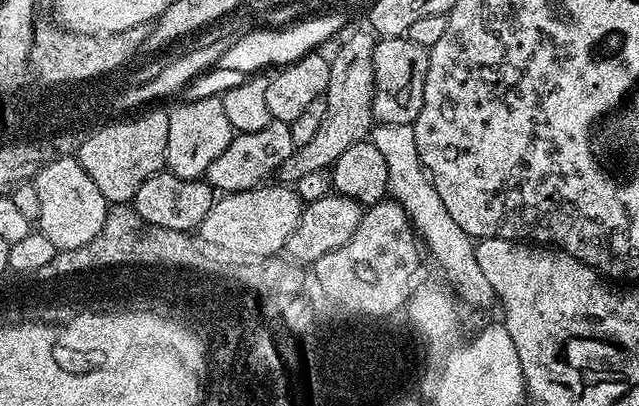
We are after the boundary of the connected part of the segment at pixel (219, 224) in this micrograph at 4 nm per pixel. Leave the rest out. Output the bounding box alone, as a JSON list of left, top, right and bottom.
[196,182,303,256]

